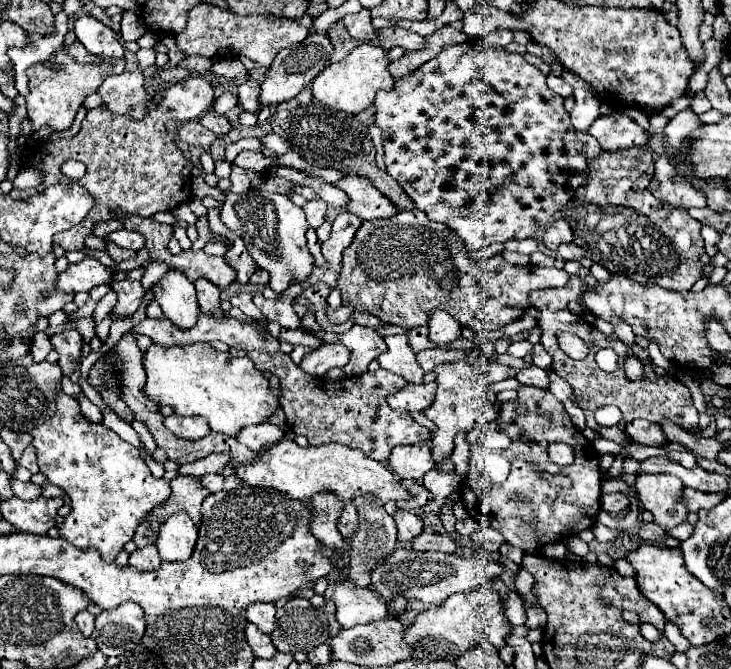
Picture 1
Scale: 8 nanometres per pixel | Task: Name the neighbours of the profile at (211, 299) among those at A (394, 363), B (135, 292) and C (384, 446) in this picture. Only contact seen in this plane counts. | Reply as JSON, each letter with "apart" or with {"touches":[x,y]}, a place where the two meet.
{"A":"apart","B":"apart","C":{"touches":[211,313]}}

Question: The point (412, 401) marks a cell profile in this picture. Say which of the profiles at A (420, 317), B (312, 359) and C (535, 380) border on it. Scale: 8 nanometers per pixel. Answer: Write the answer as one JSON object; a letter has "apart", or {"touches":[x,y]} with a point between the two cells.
{"A":"apart","B":"apart","C":"apart"}

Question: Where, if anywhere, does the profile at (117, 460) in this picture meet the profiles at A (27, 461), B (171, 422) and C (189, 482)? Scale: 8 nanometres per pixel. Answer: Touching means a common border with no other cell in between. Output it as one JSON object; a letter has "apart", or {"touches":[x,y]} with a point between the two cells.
{"A":{"touches":[36,456]},"B":"apart","C":{"touches":[166,499]}}

